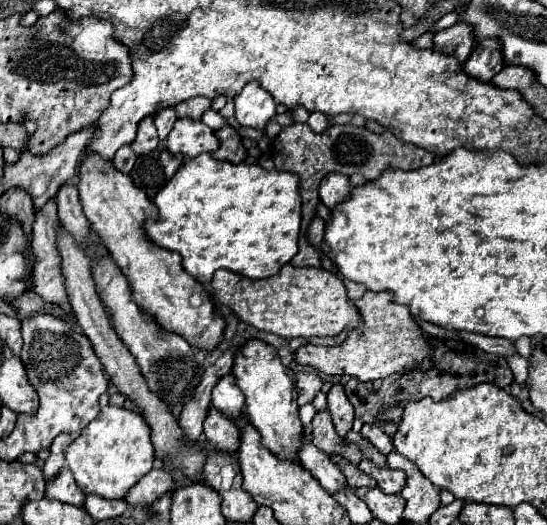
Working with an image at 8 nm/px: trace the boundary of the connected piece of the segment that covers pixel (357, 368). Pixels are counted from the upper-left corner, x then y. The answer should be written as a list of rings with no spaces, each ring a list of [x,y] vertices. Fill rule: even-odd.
[[[366,291],[356,303],[362,323],[354,327],[348,339],[336,347],[320,347],[320,345],[304,345],[296,355],[296,363],[310,365],[326,375],[350,375],[358,381],[380,379],[390,373],[400,373],[402,369],[412,369],[422,359],[430,355],[430,345],[424,339],[420,327],[414,323],[406,305],[398,305],[392,301],[390,293],[374,293]]]

